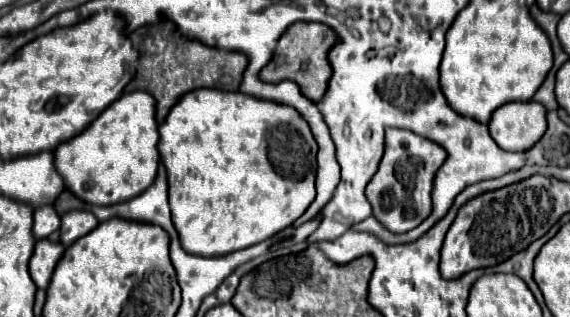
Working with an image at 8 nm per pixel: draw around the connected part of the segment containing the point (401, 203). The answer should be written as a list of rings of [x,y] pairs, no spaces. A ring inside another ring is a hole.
[[[387,129],[385,153],[377,173],[369,181],[365,195],[373,207],[373,217],[391,233],[407,233],[431,213],[431,181],[445,159],[445,151],[417,133]]]

